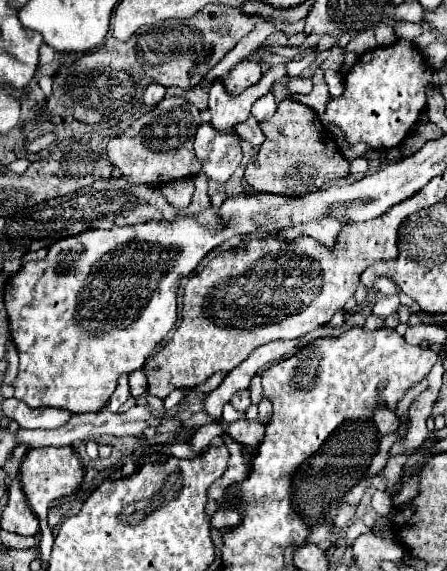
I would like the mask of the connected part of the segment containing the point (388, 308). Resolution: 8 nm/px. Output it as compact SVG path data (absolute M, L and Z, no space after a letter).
M394 295L394 297L382 297L382 299L374 305L372 313L378 315L378 317L382 317L382 319L386 319L388 315L396 313L398 307L400 307L400 299L398 299L398 295Z

